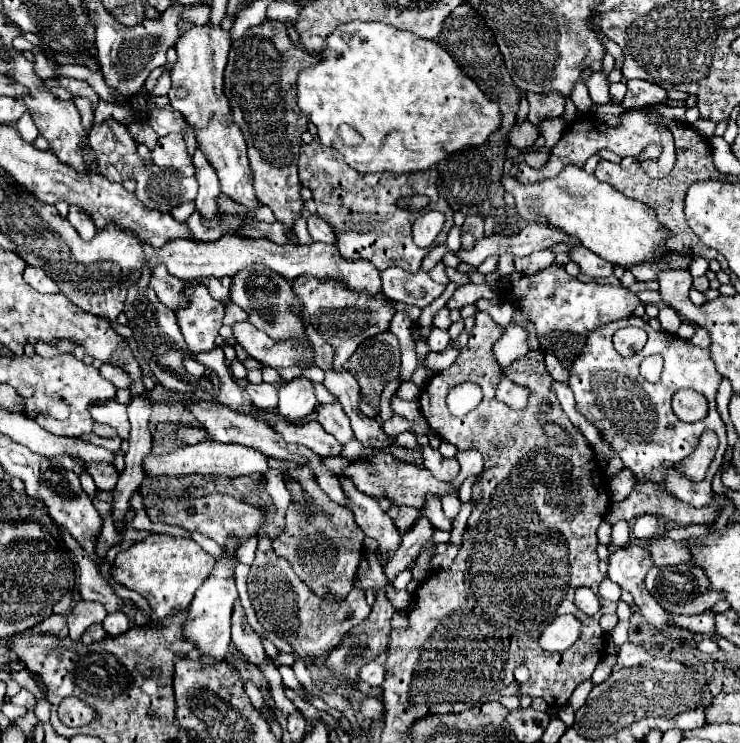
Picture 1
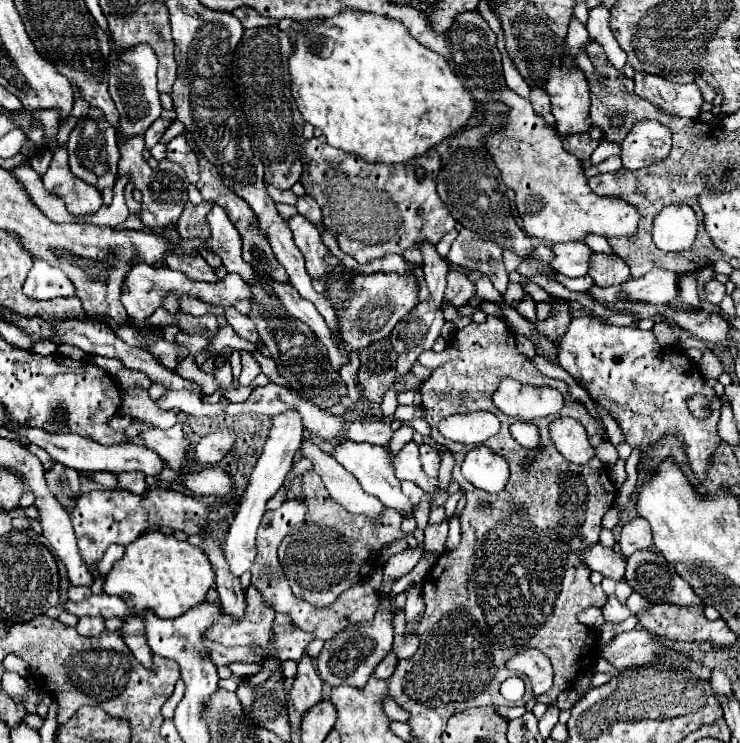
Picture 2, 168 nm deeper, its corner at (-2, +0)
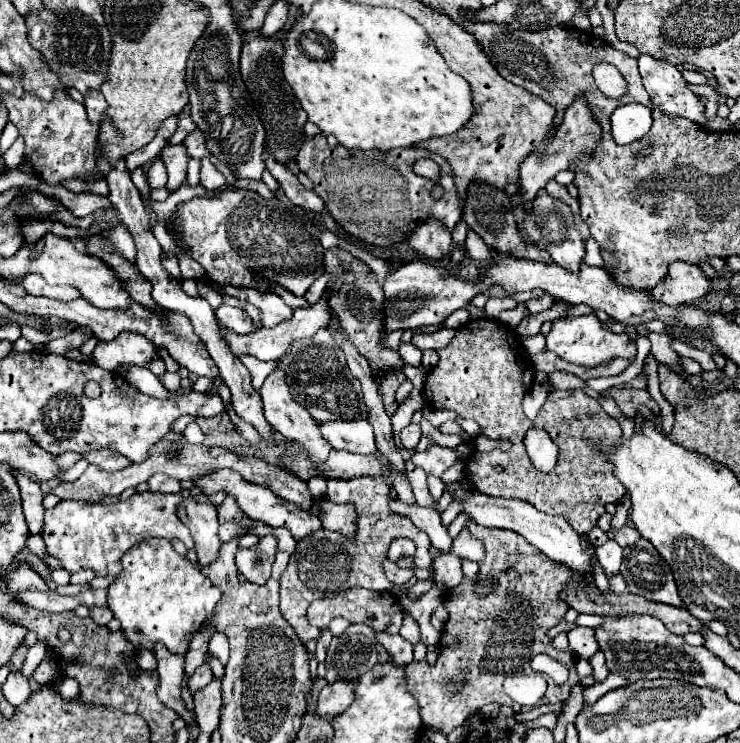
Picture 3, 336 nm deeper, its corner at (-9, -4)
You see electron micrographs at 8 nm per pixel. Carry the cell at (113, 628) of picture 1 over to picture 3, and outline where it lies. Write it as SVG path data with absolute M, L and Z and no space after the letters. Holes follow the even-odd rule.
M157 643L153 649L159 667L157 667L157 675L159 675L159 699L161 703L165 703L167 707L171 707L173 711L177 711L179 717L185 719L185 723L189 725L197 725L197 721L193 719L193 715L185 709L185 703L181 701L181 687L183 687L183 655L173 655L167 647L163 647L163 643Z

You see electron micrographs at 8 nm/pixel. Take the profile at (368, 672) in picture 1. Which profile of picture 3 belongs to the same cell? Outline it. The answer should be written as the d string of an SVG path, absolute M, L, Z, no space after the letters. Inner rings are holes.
M375 631L375 637L389 651L391 661L395 665L407 665L407 663L413 661L413 645L409 641L405 641L401 635L391 635L391 633L385 633L385 631Z

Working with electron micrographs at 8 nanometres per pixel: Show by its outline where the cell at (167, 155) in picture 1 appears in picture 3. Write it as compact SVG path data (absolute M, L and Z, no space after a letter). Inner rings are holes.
M203 159L201 161L201 185L209 191L215 191L215 189L221 189L225 183L227 183L225 175L209 159Z

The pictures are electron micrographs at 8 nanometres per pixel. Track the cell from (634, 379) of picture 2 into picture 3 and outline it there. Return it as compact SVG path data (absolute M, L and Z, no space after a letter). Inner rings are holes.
M595 315L585 317L559 317L551 323L551 331L547 335L547 349L557 353L561 359L573 363L573 365L585 365L585 367L597 367L613 357L627 357L629 361L635 359L637 349L635 343L629 341L629 335L617 335L613 331L605 331L601 327L601 321Z

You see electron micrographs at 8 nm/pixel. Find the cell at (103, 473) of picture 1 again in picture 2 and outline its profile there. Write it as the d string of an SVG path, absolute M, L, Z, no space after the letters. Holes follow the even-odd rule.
M124 473L124 475L116 475L118 479L118 487L120 489L128 489L136 495L146 491L146 483L144 483L144 475L142 473Z

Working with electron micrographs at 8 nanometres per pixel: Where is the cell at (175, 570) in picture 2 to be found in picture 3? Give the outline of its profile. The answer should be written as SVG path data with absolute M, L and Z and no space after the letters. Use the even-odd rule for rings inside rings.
M147 539L127 551L121 559L123 573L109 585L107 605L113 611L113 617L121 621L123 637L133 645L135 653L137 649L149 649L153 651L155 643L161 641L171 653L185 655L189 651L189 635L193 635L203 621L213 613L217 601L221 599L221 591L201 573L201 569L191 563L187 557L179 555L173 545L167 539Z

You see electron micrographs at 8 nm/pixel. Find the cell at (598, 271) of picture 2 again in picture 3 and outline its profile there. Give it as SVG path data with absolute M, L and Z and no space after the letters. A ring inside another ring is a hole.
M589 237L585 241L585 257L583 261L591 267L603 267L603 257L601 257L601 251L599 251L599 245L595 243L593 237Z

